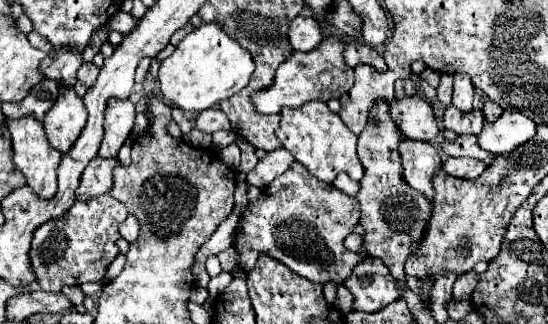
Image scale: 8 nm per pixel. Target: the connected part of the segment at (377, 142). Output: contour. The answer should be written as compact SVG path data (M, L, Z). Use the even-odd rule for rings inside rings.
M379 100L377 106L373 106L369 118L379 120L379 126L369 124L357 140L357 156L365 168L361 190L357 194L357 200L361 204L359 224L365 228L363 240L369 256L381 258L385 266L391 270L391 274L399 282L405 282L405 260L411 252L411 244L417 242L425 232L427 218L431 214L431 202L423 198L421 192L405 184L405 180L401 178L401 160L397 146L403 140L403 136L395 128L395 122L389 114L389 106L383 100Z

